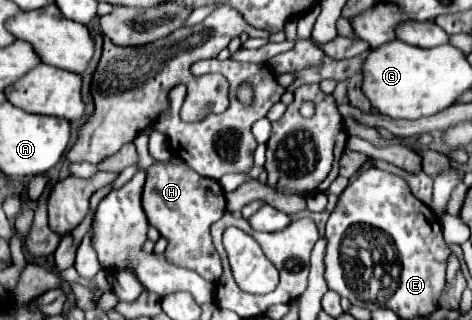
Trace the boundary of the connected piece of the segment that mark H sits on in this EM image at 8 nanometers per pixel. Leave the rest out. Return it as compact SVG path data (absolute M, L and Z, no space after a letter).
M157 163L157 165L147 169L147 181L145 181L145 187L143 187L143 209L147 213L149 225L157 227L159 233L169 241L169 245L165 249L165 257L171 263L185 267L185 269L193 269L207 281L217 281L221 277L221 273L223 273L221 259L219 259L219 253L213 247L211 233L209 233L209 227L215 221L219 221L221 215L225 213L225 191L221 189L219 181L201 177L197 171L189 169L189 165L185 165L185 163L177 163L177 165Z

